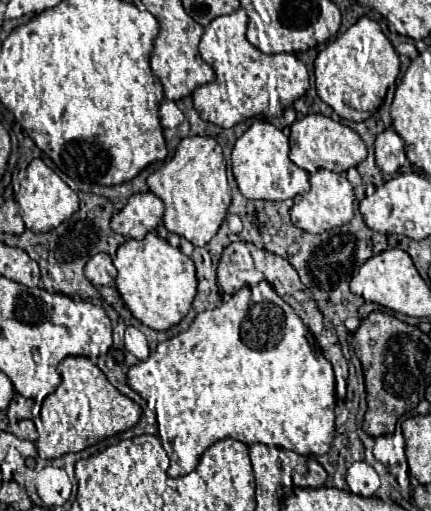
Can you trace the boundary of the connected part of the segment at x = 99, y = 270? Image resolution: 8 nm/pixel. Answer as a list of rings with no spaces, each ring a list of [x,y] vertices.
[[[98,253],[90,257],[90,261],[84,267],[84,273],[92,285],[110,285],[116,279],[116,267],[112,265],[112,259],[108,253]]]

